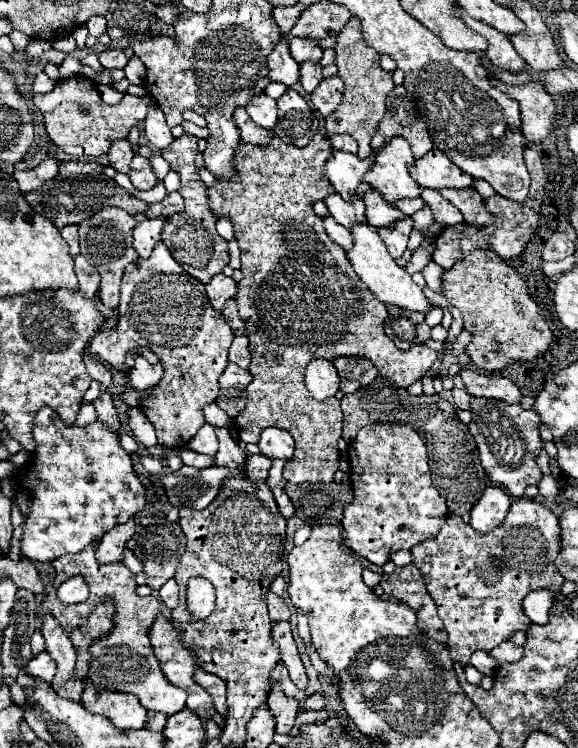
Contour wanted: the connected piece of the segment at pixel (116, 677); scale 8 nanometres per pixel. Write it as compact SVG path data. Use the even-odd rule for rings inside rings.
M88 546L86 550L82 550L78 554L60 556L52 564L56 568L56 580L54 580L50 592L40 602L40 620L44 620L44 616L50 614L64 628L64 632L72 634L76 628L82 628L84 624L88 624L88 616L90 616L92 608L98 608L100 604L104 604L108 600L114 604L112 632L92 640L88 680L96 688L134 694L146 710L164 712L168 716L180 712L186 706L186 692L182 688L176 688L164 676L160 662L156 660L152 644L150 644L150 628L152 628L158 612L164 610L164 604L156 596L138 596L136 594L136 588L138 588L136 574L124 562L114 562L114 564L104 564L104 566L98 564L94 558L94 546ZM78 574L88 580L90 598L80 604L60 602L56 596L58 586L64 580L78 576Z

